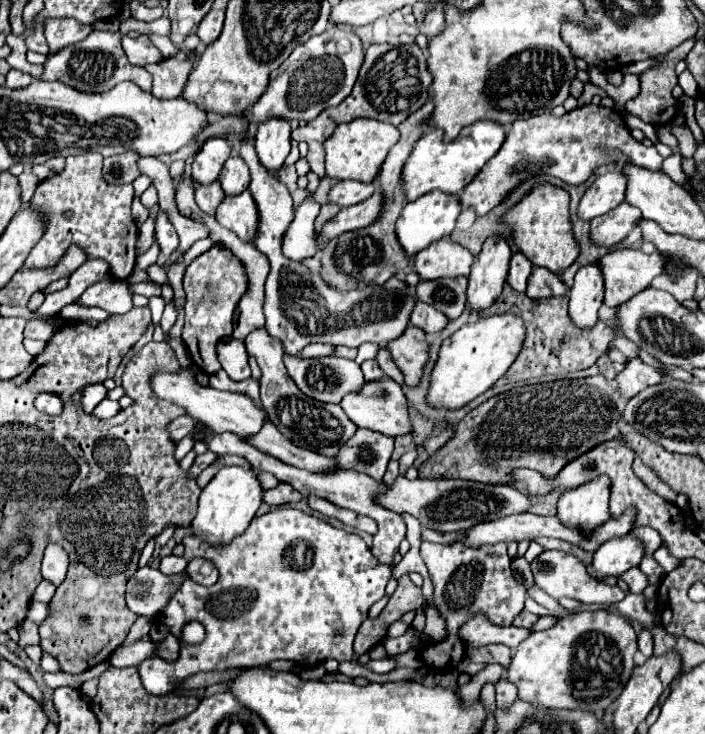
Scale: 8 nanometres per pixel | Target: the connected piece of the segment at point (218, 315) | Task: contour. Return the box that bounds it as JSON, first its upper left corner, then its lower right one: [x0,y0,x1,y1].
[183,244,249,372]

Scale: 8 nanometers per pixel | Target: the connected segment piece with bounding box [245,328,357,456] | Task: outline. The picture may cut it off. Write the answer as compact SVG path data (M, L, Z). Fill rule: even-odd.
M265 328L251 332L245 338L245 346L251 356L255 356L255 352L259 352L257 364L263 372L261 402L263 402L265 412L269 414L269 420L277 426L277 430L281 430L285 436L289 436L289 440L295 442L299 448L307 448L307 450L319 452L323 456L337 456L339 448L357 430L357 426L347 418L343 408L339 404L323 404L323 402L311 400L295 386L295 382L289 378L287 368L283 364L283 346L279 344L279 340L271 338ZM267 352L271 352L271 356L267 356Z

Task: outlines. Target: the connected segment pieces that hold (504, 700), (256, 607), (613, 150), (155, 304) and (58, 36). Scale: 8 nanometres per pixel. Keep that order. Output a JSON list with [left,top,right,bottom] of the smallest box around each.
[[495,676,517,708],[139,506,393,696],[459,104,663,216],[149,296,165,326],[45,18,93,54]]

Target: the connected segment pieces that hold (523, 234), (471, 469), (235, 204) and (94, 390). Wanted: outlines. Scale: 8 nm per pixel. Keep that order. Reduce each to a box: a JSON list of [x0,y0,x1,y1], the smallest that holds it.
[[503,184,579,274],[419,376,621,486],[215,190,257,240],[83,384,107,414]]

